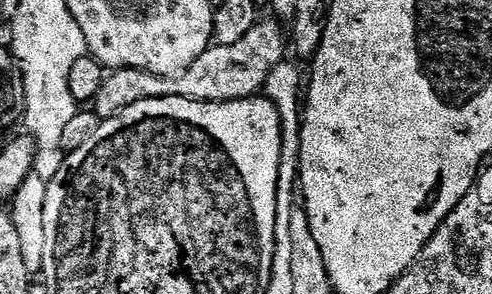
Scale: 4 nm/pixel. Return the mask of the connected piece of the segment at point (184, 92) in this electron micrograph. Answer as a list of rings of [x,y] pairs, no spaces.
[[[263,18],[236,45],[211,45],[207,51],[180,75],[154,75],[151,71],[137,71],[131,67],[115,70],[102,80],[100,93],[92,101],[99,120],[111,119],[136,101],[160,97],[184,97],[201,103],[227,103],[233,99],[257,96],[265,88],[268,73],[286,58],[288,35],[282,32],[283,24],[273,18]]]

